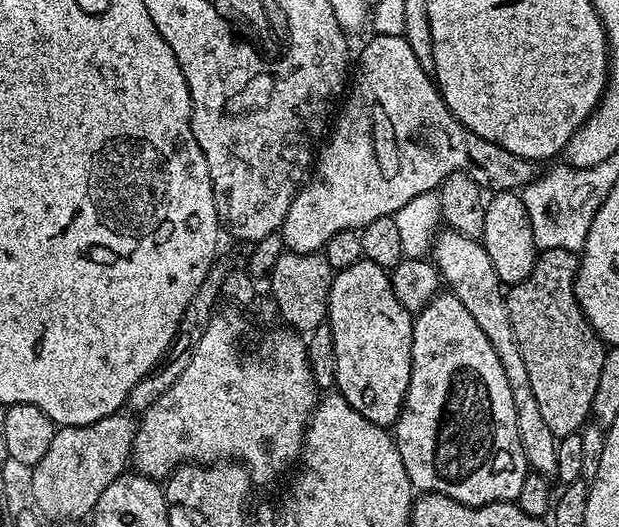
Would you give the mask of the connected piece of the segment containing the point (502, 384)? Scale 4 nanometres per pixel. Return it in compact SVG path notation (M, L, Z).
M435 294L414 316L411 380L403 412L393 425L393 438L416 492L444 495L470 507L519 498L521 481L525 481L529 468L517 433L513 393L509 381L505 381L505 369L501 369L501 361L493 353L493 345L489 345L477 321L473 321L455 295Z

